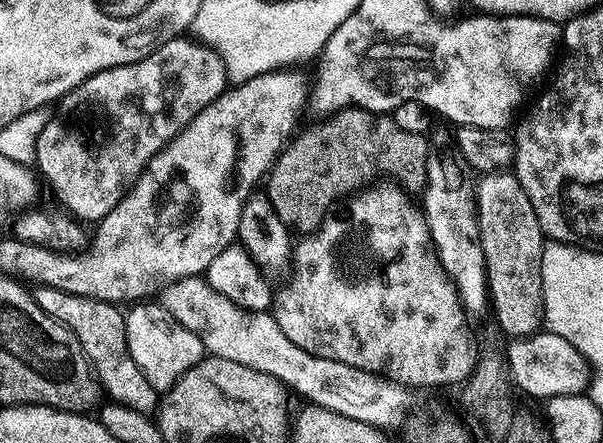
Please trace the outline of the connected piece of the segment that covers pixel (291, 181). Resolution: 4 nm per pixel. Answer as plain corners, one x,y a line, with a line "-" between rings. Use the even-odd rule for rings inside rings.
337,109
318,120
322,121
308,126
306,130
303,128
279,153
264,181
265,199
270,201
276,215
295,234
309,235
321,229
322,220
330,210
328,208
334,204
337,206
343,199
365,190
377,177
391,177
394,180
391,182
397,183
410,195
421,194
426,188
426,172
432,153
425,136
411,135
395,123
393,116
373,113
367,109

